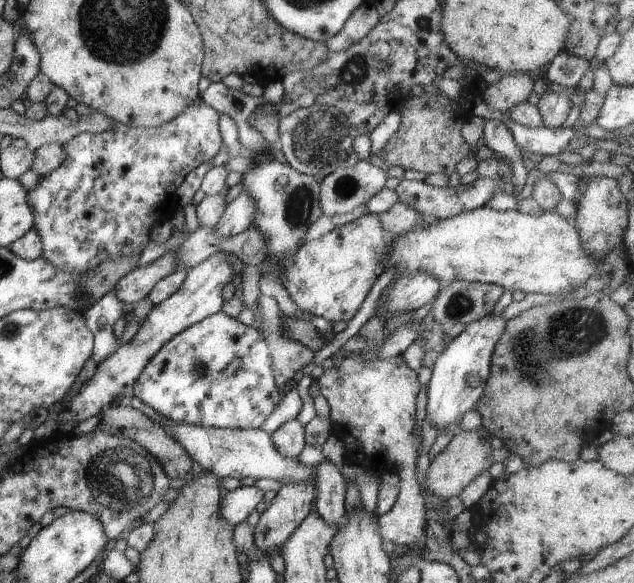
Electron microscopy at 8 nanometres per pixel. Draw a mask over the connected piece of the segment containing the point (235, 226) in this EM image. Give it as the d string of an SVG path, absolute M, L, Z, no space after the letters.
M243 190L233 201L227 204L221 220L215 226L215 232L219 236L237 236L245 232L255 220L255 200L253 196L249 196L249 192Z

